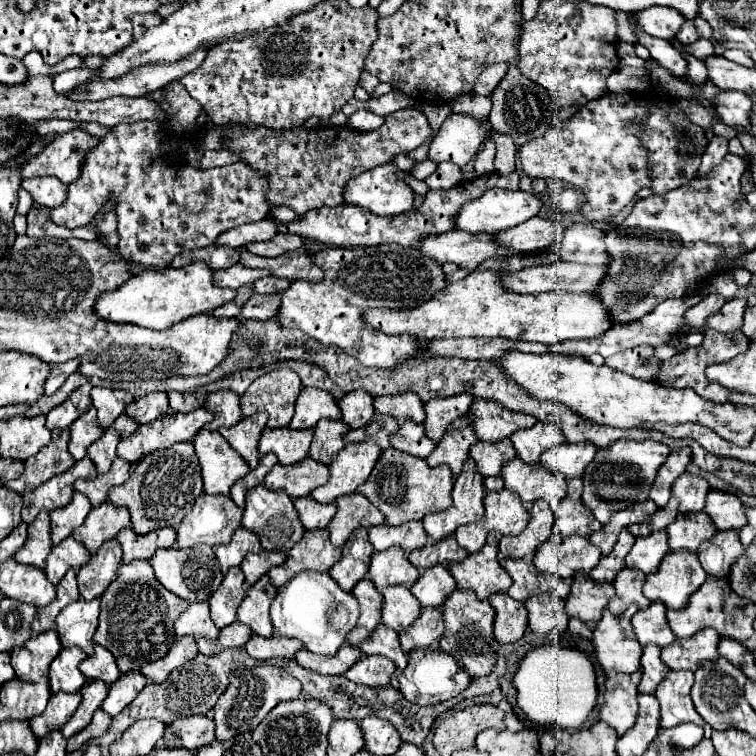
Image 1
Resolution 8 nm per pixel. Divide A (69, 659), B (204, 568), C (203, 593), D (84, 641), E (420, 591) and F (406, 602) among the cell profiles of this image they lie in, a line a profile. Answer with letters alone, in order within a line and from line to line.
A
B C
D
E
F

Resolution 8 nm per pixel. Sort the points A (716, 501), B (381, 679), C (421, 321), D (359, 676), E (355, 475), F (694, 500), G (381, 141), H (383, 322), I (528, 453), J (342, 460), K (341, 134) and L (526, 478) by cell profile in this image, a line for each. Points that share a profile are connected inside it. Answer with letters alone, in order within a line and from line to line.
A
B D
C H
E J
F
G K
I
L

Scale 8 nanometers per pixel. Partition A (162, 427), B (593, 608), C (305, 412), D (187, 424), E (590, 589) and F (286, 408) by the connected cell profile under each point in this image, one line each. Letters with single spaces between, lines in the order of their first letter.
A D
B E
C
F

